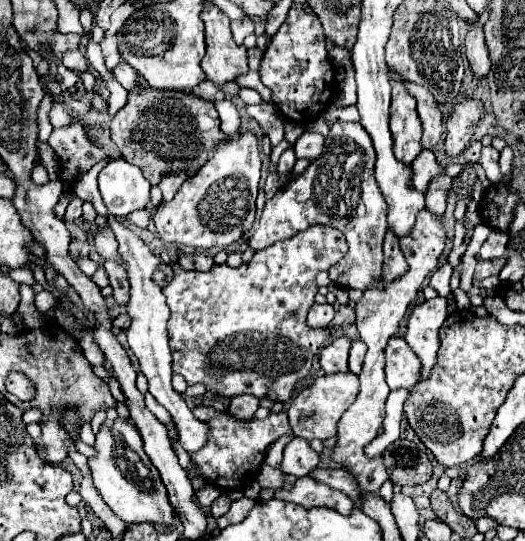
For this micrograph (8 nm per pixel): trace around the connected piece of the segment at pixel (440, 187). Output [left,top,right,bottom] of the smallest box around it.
[425,176,451,216]

